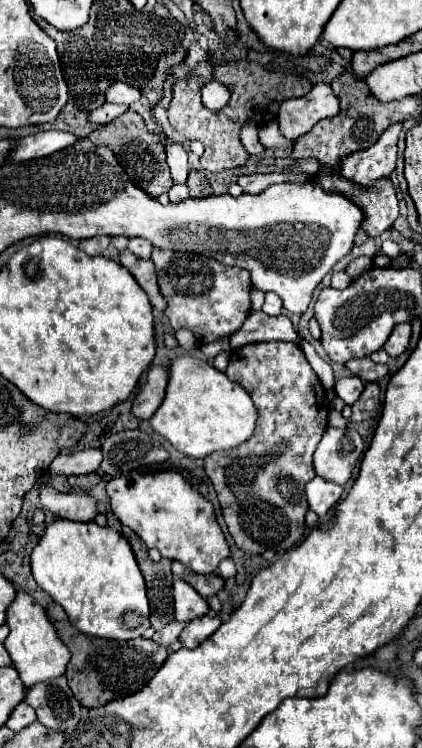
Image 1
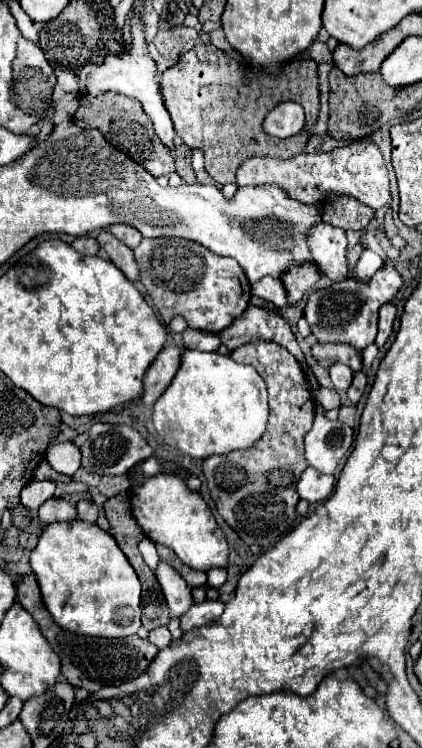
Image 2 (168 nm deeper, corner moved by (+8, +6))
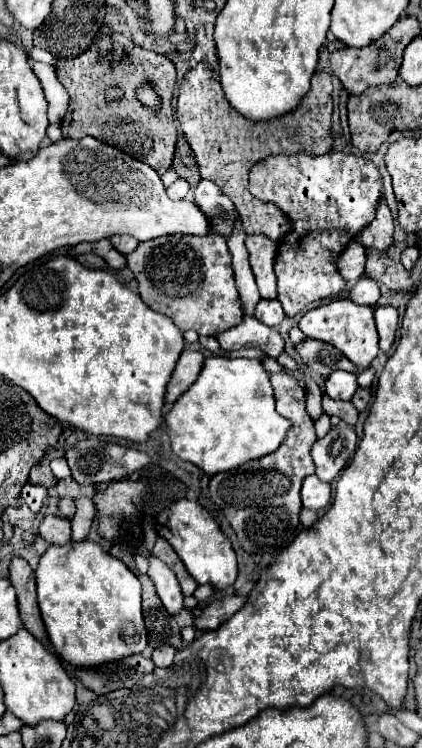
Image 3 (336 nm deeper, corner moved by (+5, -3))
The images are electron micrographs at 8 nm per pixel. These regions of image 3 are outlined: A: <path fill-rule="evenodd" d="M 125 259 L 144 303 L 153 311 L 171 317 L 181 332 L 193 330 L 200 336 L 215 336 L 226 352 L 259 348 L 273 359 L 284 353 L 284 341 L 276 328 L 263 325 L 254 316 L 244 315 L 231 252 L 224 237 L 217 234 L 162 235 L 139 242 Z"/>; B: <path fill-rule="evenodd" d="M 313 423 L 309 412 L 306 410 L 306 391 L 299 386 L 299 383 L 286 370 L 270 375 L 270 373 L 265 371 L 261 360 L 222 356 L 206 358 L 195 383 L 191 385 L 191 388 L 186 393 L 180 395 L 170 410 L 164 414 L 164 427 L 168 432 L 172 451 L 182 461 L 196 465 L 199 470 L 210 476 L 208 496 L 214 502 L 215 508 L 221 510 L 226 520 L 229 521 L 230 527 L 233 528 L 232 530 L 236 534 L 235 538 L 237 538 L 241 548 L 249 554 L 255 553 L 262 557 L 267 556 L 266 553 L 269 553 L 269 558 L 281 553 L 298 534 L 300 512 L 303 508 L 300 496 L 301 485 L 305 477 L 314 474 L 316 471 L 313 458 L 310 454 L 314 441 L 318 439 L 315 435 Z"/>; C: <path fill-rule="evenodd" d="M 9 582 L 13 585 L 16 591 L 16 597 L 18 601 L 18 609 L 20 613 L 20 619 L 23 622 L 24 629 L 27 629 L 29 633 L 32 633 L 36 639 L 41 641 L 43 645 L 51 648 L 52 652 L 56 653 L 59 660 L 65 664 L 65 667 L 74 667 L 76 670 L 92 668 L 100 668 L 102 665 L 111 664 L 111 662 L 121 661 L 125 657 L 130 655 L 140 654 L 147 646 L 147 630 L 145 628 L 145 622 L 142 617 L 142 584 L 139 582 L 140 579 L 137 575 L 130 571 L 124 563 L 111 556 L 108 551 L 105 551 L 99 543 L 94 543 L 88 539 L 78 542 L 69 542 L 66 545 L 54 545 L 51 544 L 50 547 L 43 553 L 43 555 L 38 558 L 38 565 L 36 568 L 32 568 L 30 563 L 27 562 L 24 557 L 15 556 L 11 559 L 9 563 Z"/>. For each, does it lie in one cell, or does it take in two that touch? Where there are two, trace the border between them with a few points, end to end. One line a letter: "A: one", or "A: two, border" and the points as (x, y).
A: two, border (244, 315), (237, 324), (219, 332), (215, 336)
B: two, border (270, 375), (275, 407), (290, 422), (289, 430), (273, 452), (210, 476)
C: two, border (34, 568), (37, 606), (50, 647)

